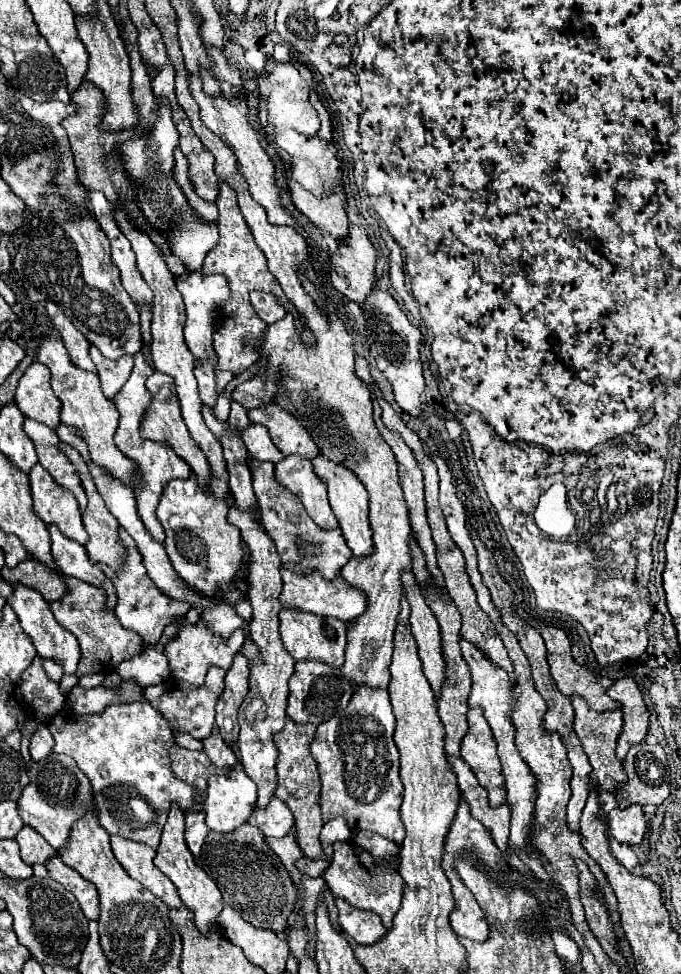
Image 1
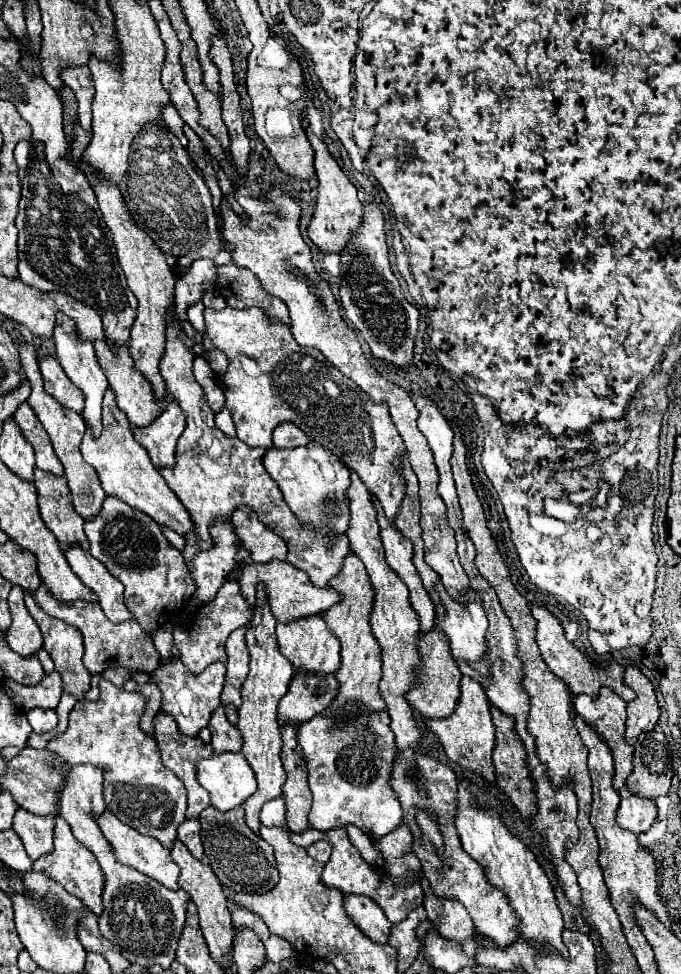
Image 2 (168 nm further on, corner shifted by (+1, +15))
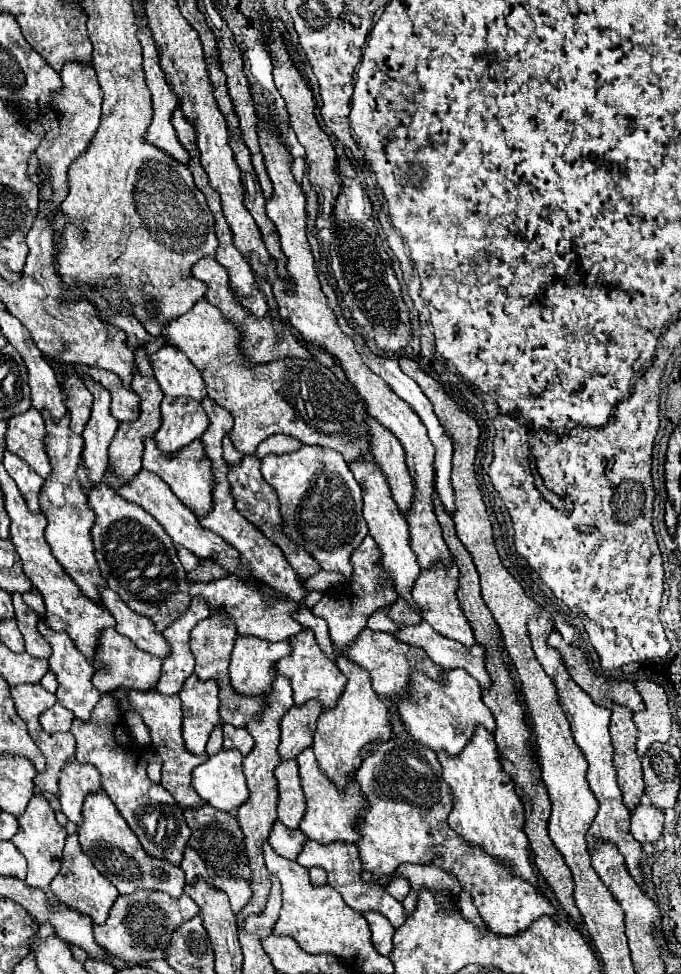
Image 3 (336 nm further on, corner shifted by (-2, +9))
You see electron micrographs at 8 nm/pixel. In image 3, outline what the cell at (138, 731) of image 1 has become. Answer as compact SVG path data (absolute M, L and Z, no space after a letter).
M103 693L89 721L73 719L71 733L77 741L75 759L79 763L91 763L99 769L103 791L109 795L127 825L139 837L143 849L157 859L167 859L173 865L179 865L183 859L183 849L191 837L183 809L161 783L153 783L147 777L147 759L135 745L125 725L119 701L113 699L111 693Z

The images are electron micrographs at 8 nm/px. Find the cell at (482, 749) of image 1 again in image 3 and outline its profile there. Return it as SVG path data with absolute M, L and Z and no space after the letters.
M445 671L445 681L439 685L429 677L415 673L411 677L409 699L395 699L399 715L407 731L425 747L433 751L445 751L451 757L457 757L465 745L471 741L475 729L483 725L489 733L495 733L495 719L481 699L479 683L467 671Z

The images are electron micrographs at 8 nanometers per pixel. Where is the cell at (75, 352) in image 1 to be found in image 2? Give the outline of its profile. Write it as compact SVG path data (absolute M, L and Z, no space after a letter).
M58 313L58 325L54 329L54 343L56 343L56 359L62 365L64 373L86 395L86 409L84 409L82 417L84 417L86 425L90 427L92 437L98 439L100 431L102 431L102 397L104 397L104 393L108 389L108 381L106 381L102 369L98 367L94 347L92 347L90 341L78 341L78 337L74 333L74 321L70 321L70 317L66 317L62 313Z

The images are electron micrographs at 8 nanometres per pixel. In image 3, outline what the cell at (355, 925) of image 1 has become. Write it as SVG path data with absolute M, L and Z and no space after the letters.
M367 911L367 913L365 913L365 919L367 919L367 923L369 923L375 949L377 949L381 955L389 955L391 949L393 949L393 943L391 943L391 937L393 937L393 933L395 933L393 925L389 923L389 919L385 919L385 915L381 915L381 913L377 913L377 911Z

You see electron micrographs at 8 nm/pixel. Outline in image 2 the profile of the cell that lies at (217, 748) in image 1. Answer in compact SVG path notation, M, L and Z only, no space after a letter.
M218 707L210 719L210 731L212 731L212 747L216 753L222 751L240 751L242 747L242 735L240 731L226 719L224 707Z

